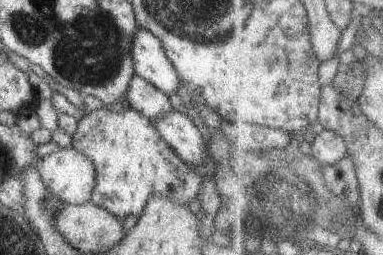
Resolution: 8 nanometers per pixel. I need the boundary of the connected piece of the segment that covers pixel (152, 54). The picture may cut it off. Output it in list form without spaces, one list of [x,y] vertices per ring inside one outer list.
[[[137,28],[132,39],[131,57],[135,74],[167,95],[177,92],[179,76],[158,37],[146,29]]]

